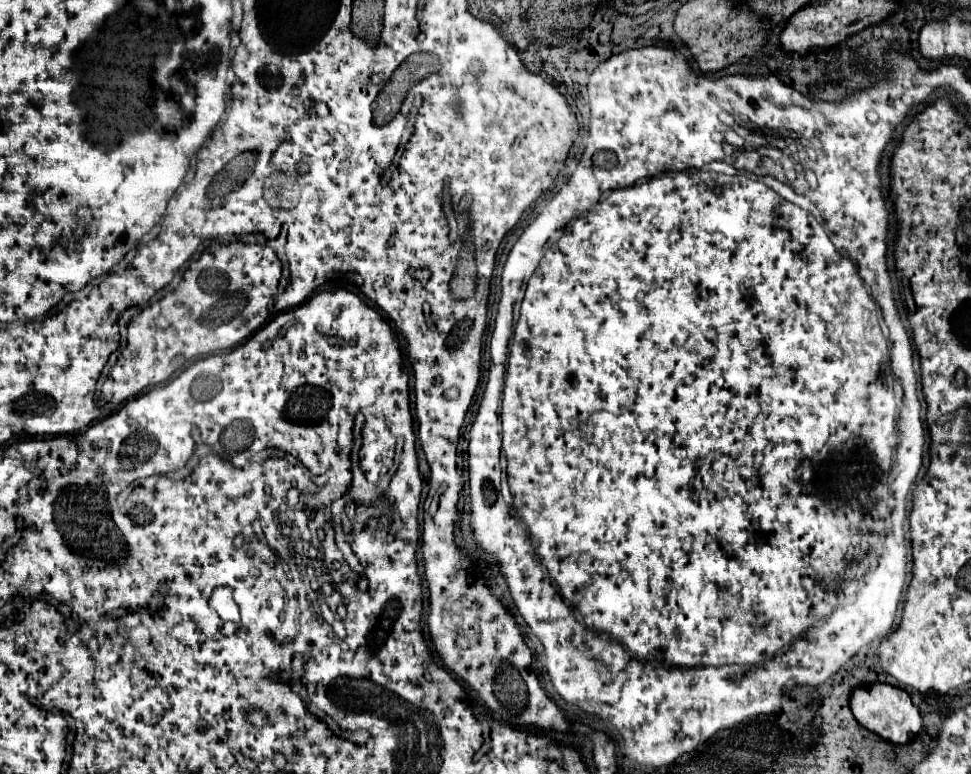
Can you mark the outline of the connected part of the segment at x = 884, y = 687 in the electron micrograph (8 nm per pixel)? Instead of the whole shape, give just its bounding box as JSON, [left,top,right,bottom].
[850,683,922,745]

